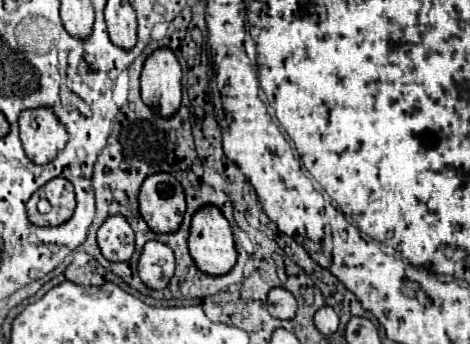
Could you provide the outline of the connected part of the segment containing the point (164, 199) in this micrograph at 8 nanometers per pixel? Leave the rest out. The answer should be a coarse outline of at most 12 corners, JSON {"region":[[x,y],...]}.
{"region":[[166,172],[140,188],[140,214],[156,234],[178,230],[182,184]]}

